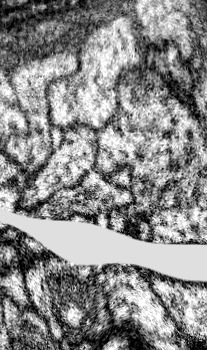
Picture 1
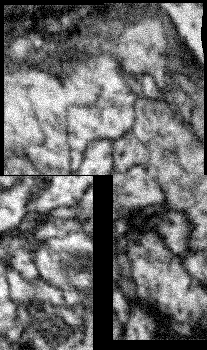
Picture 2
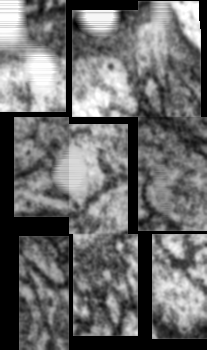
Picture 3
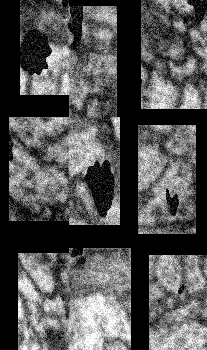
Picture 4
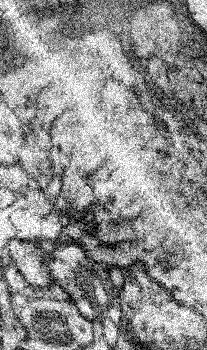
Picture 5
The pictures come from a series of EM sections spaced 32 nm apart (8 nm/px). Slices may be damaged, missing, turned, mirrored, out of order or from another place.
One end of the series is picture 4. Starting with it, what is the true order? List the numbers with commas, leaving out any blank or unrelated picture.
4, 5, 3, 2, 1

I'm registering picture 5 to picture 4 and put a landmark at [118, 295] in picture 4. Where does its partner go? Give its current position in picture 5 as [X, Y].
[116, 31]

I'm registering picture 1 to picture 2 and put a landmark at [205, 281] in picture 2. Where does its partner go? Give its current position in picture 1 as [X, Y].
[182, 321]

